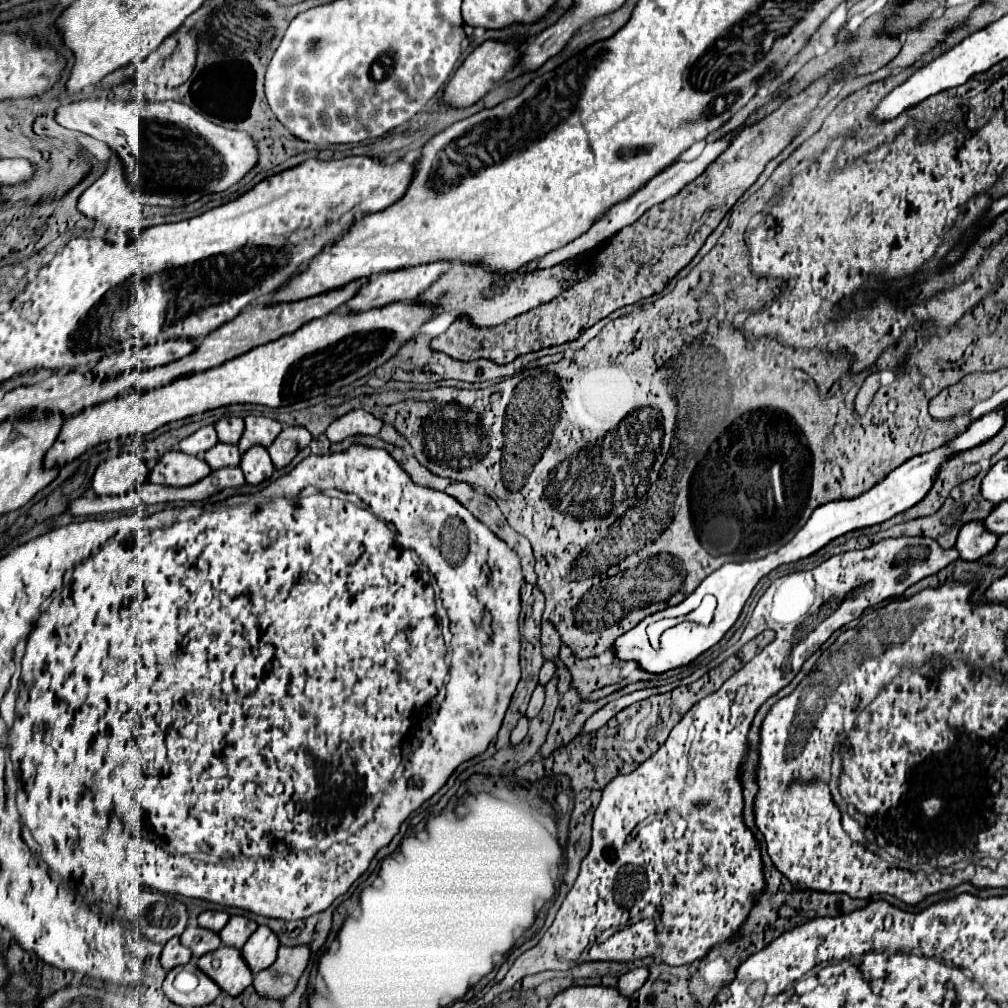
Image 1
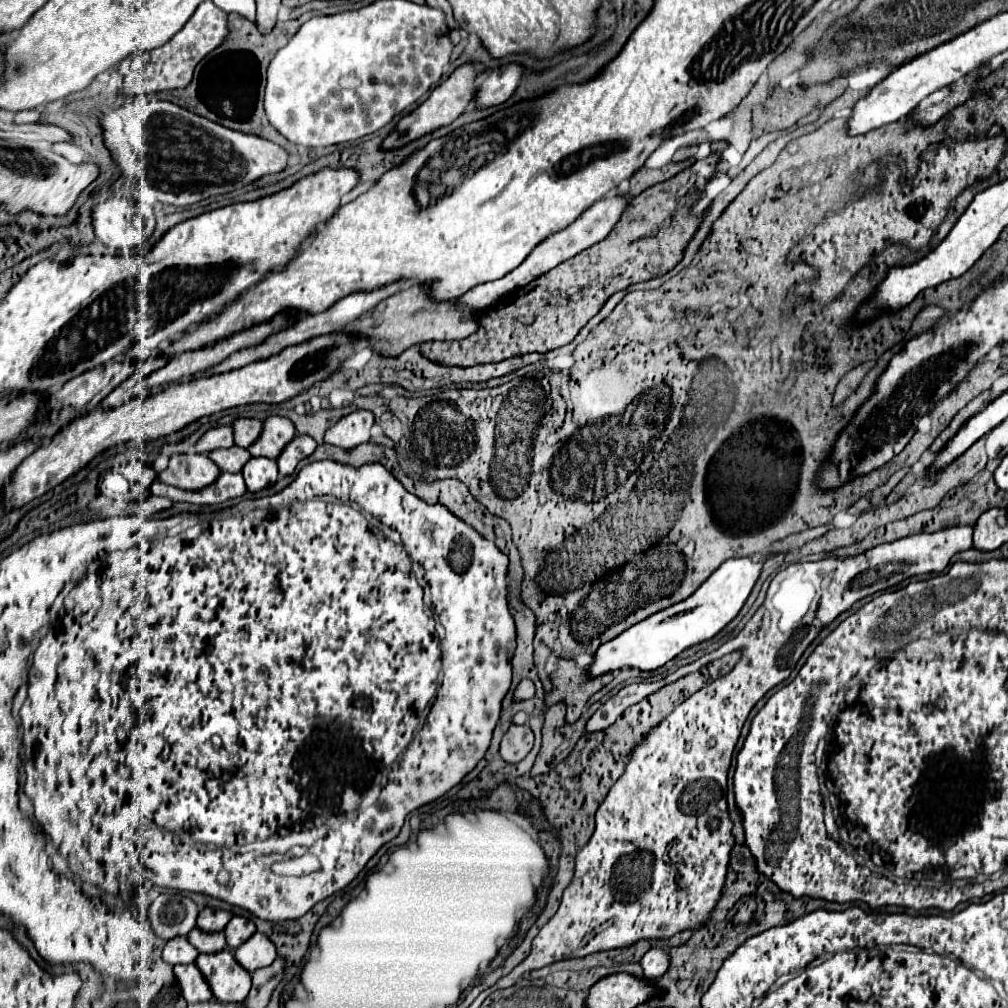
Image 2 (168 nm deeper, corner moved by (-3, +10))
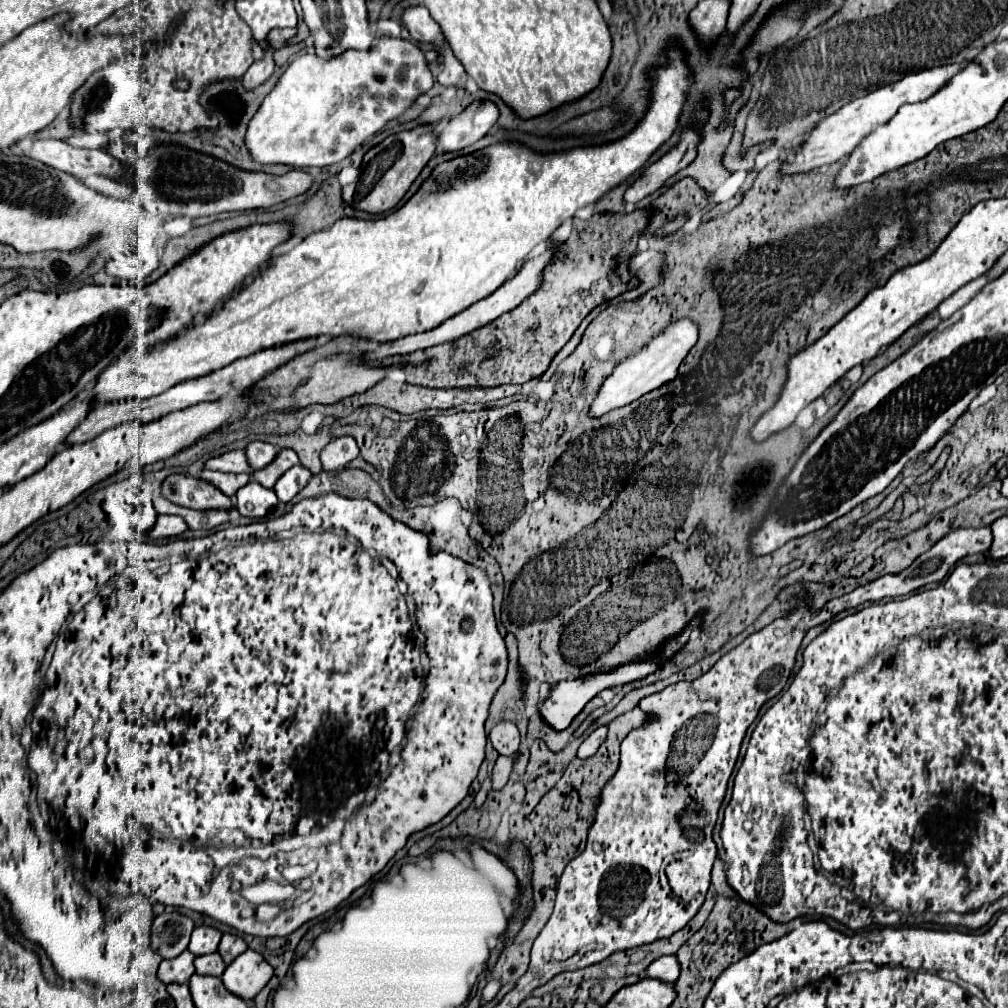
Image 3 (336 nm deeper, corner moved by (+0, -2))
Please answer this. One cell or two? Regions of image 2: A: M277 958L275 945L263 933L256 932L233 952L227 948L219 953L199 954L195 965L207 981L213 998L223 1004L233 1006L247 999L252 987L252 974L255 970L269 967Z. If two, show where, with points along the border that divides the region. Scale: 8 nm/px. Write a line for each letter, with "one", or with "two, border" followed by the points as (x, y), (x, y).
A: two, border (232, 952), (232, 956), (251, 974)

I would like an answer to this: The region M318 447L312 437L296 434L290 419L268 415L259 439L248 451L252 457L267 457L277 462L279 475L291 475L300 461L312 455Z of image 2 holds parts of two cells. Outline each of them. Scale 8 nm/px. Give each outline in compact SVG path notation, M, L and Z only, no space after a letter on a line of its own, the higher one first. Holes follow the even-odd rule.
M268 415L263 422L261 436L251 444L248 451L252 457L267 457L276 460L295 436L295 426L290 419Z
M296 434L291 443L284 447L283 452L276 459L278 474L281 476L291 475L299 462L312 455L316 447L318 447L318 444L312 437Z

